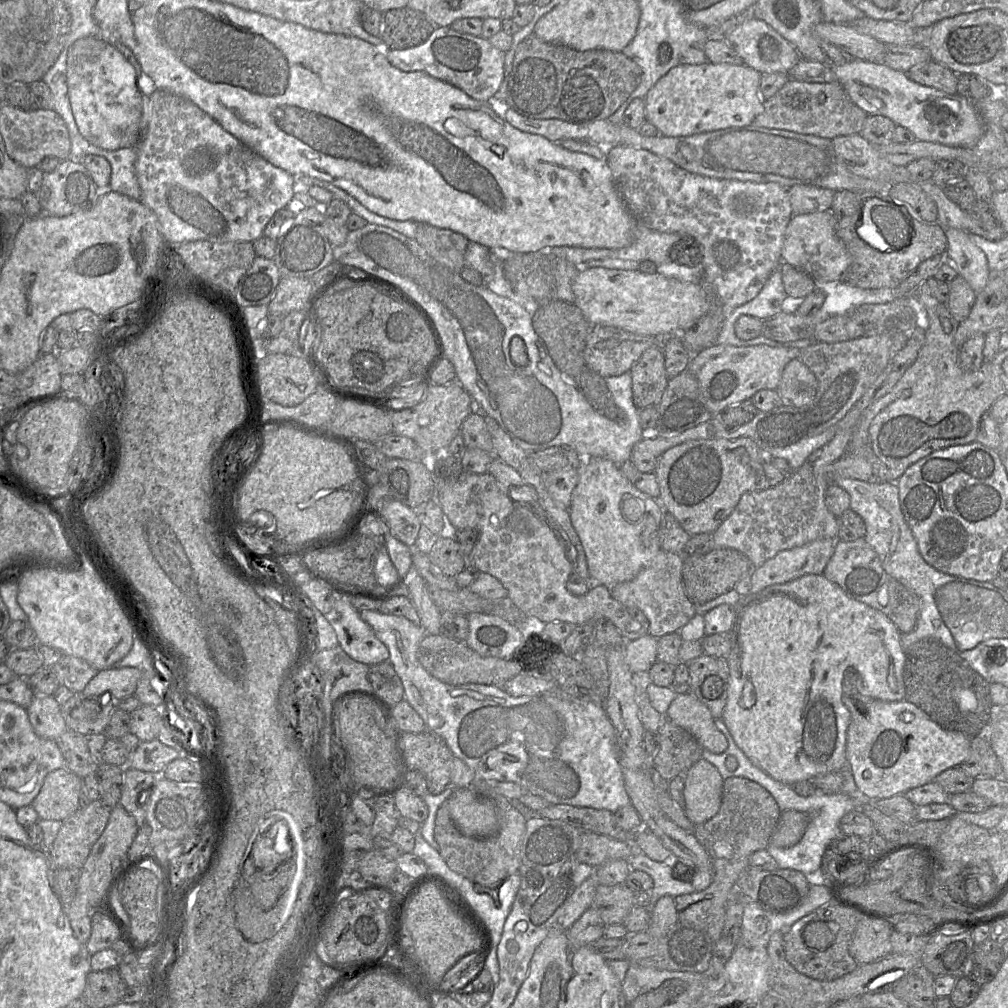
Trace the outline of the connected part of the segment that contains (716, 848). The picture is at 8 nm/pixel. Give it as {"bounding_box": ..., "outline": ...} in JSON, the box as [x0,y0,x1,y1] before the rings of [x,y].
{"bounding_box":[674,777,780,942],"outline":[[[729,777],[724,780],[722,799],[719,811],[711,819],[694,826],[694,836],[707,851],[711,864],[713,880],[705,890],[674,897],[678,921],[688,922],[703,931],[713,942],[716,942],[725,923],[728,903],[735,893],[735,884],[741,873],[748,868],[750,856],[770,844],[771,836],[777,825],[780,809],[773,796],[760,784],[744,777]]]}

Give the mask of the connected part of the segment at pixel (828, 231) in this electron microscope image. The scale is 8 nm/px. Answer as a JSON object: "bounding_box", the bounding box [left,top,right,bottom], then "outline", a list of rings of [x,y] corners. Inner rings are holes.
{"bounding_box":[782,210,851,282],"outline":[[[831,210],[793,216],[784,237],[782,263],[804,271],[816,282],[841,280],[851,256],[836,234],[837,217]]]}

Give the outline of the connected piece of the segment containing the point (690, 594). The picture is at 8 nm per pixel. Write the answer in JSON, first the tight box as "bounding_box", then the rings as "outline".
{"bounding_box":[682,548,753,605],"outline":[[[714,548],[703,555],[684,556],[682,583],[685,594],[694,605],[701,605],[727,593],[747,574],[753,571],[749,558],[731,548]]]}

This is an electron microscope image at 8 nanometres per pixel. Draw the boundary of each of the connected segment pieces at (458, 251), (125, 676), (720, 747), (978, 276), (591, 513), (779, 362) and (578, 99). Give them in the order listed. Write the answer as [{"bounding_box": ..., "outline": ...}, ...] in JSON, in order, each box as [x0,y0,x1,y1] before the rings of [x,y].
[{"bounding_box":[415,224,469,272],"outline":[[[418,224],[415,241],[438,263],[459,272],[465,266],[464,255],[469,240],[445,228]]]},{"bounding_box":[84,667,141,701],"outline":[[[136,667],[101,670],[85,686],[84,695],[109,695],[115,701],[135,694],[141,671]]]},{"bounding_box":[665,693,727,753],"outline":[[[691,693],[677,695],[665,717],[688,731],[703,749],[713,753],[726,750],[727,740],[715,726],[715,719],[710,710]]]},{"bounding_box":[945,228,990,294],"outline":[[[956,228],[945,229],[947,248],[946,261],[953,264],[977,294],[986,286],[990,269],[985,253],[970,238],[970,233]]]},{"bounding_box":[568,458,664,590],"outline":[[[602,458],[584,459],[578,467],[579,479],[572,491],[568,508],[571,523],[583,546],[590,581],[606,586],[610,590],[615,585],[633,579],[647,567],[661,550],[659,529],[664,508],[658,501],[641,492],[620,471],[620,466]]]},{"bounding_box":[688,344,800,417],"outline":[[[716,344],[692,355],[688,369],[698,381],[706,408],[715,417],[726,407],[751,399],[759,390],[777,389],[785,366],[799,356],[800,349],[796,347]]]},{"bounding_box":[506,33,642,123],"outline":[[[534,33],[517,47],[509,76],[506,102],[519,114],[573,123],[606,120],[629,98],[641,81],[642,70],[622,52],[577,51],[540,40]]]}]

